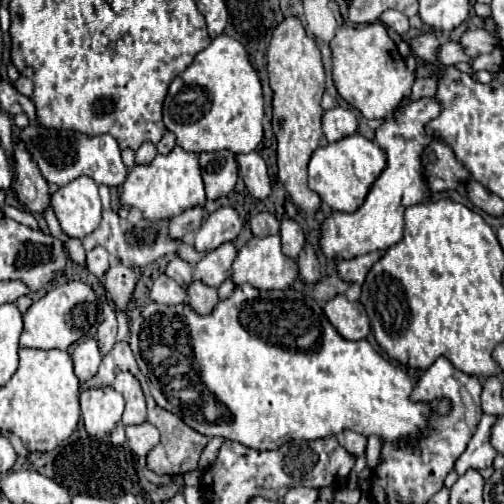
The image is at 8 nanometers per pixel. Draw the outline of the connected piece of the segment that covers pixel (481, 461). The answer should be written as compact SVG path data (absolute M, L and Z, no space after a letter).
M484 414L480 418L478 430L474 432L474 436L470 438L466 450L460 454L460 458L454 464L454 470L458 474L466 472L468 468L484 470L484 468L490 468L492 466L492 460L498 454L494 450L494 446L490 444L490 430L492 430L494 422L496 422L496 416L490 416L490 414Z

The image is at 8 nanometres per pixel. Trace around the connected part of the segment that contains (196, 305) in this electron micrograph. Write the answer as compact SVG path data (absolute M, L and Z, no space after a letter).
M192 282L188 288L188 304L198 312L198 314L210 314L212 308L218 304L218 294L214 288L206 284Z

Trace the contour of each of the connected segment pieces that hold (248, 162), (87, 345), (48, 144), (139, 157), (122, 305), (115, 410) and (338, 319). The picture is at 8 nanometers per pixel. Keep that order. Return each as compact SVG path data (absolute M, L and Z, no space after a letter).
M250 152L250 154L236 154L236 162L248 192L258 200L268 198L272 190L270 190L270 180L266 174L264 160L256 152Z
M92 336L80 340L72 352L72 360L74 360L74 372L80 378L80 382L90 380L102 362L98 340Z
M30 122L30 126L26 126L24 130L18 132L18 138L24 140L26 146L30 148L30 154L38 162L42 176L48 182L54 182L58 186L66 186L68 182L76 180L78 176L90 176L96 184L106 184L110 188L118 188L126 178L128 170L120 158L120 148L118 148L116 140L108 134L90 138L80 132L50 130L50 128L42 128L38 122Z
M146 142L146 144L142 144L142 146L136 150L136 164L150 164L156 154L158 154L158 152L156 152L156 144Z
M114 260L110 270L104 276L104 284L106 284L106 290L110 292L110 298L116 306L116 310L126 312L130 298L132 298L132 292L134 292L134 286L136 286L134 270L124 266L122 262Z
M112 386L86 388L80 392L80 408L88 434L104 438L120 422L124 398Z
M336 296L324 306L324 312L346 340L362 340L370 332L370 320L360 302L350 302L346 296Z

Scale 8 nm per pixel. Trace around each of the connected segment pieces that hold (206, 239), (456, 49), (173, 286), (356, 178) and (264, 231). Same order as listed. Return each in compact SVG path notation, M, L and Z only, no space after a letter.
M218 208L200 226L194 236L196 252L210 252L224 242L230 242L242 230L242 220L234 208Z
M448 40L446 44L442 44L442 48L440 48L440 62L442 62L444 66L458 64L458 62L460 62L460 56L462 56L462 46L460 46L460 42Z
M166 274L158 276L152 290L150 290L150 300L158 304L184 304L186 302L186 292Z
M350 134L332 142L328 146L320 146L314 150L308 164L308 186L314 190L332 210L338 212L354 212L360 208L370 184L378 178L378 172L386 166L386 154L378 148L376 142L364 138L362 134Z
M260 212L256 214L252 220L250 220L250 228L252 228L252 234L258 236L258 238L264 238L264 236L270 236L270 234L278 234L278 220L268 214L268 212Z

